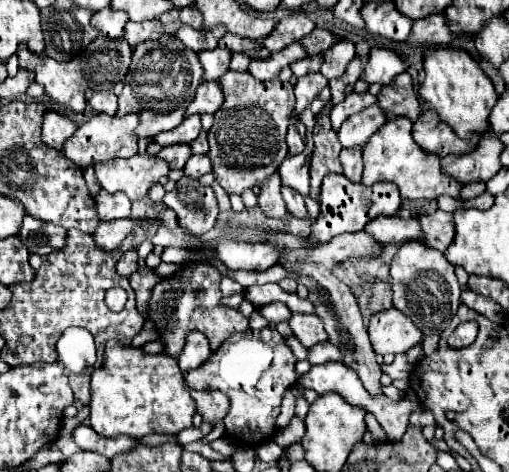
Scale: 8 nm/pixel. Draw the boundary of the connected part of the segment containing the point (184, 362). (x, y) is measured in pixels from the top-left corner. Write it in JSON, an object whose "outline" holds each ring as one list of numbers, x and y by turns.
{"outline":[[192,331,192,333,188,333,186,345,182,349,182,355,178,357,180,369,186,371,186,369,198,367,208,359,208,355,210,355,210,347,208,347,206,335,202,335,198,331]]}

